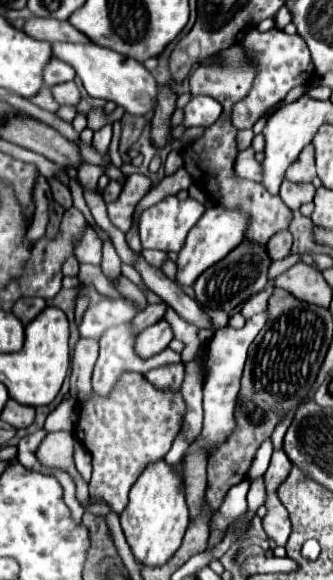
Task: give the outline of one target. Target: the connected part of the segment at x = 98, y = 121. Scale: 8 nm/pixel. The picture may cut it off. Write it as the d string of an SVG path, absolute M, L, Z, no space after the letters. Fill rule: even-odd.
M95 109L95 111L91 111L91 113L87 115L89 129L93 129L93 131L99 131L103 125L107 125L107 123L113 123L115 119L119 119L119 113L115 113L115 115L107 117L107 115L105 115L101 109Z

